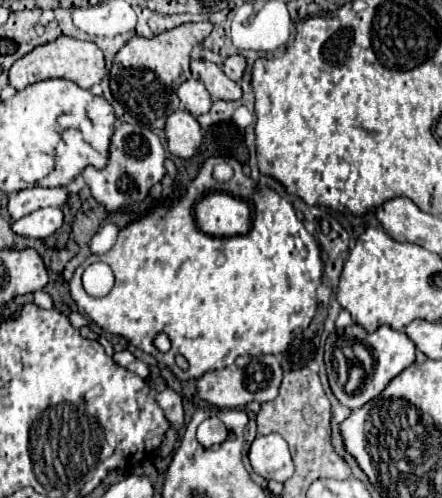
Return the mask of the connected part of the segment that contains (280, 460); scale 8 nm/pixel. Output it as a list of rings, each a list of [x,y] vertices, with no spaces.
[[[280,434],[256,436],[248,456],[254,472],[266,480],[286,482],[294,474],[294,464],[288,452],[288,444]]]

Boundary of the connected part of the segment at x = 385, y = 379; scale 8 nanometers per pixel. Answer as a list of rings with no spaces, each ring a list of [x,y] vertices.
[[[356,324],[356,338],[360,338],[370,350],[372,350],[372,356],[374,356],[374,360],[376,360],[376,366],[374,366],[374,374],[366,380],[366,386],[364,386],[364,390],[360,392],[360,394],[346,394],[344,392],[344,388],[340,388],[340,392],[334,392],[334,396],[344,404],[344,406],[348,406],[348,408],[352,408],[352,410],[356,410],[356,408],[360,408],[360,406],[364,406],[366,402],[370,402],[372,398],[376,398],[386,386],[388,386],[388,382],[392,380],[392,378],[396,378],[404,368],[408,368],[412,362],[414,362],[414,342],[406,336],[406,332],[400,332],[400,330],[394,330],[394,328],[390,328],[390,326],[380,326],[376,332],[372,332],[372,334],[368,334],[362,326],[358,326]]]

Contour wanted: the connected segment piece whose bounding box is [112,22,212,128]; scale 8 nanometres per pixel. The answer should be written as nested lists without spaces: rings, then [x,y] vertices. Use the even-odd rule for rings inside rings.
[[[196,22],[176,26],[154,38],[130,38],[116,54],[112,66],[112,92],[116,92],[116,100],[120,100],[136,120],[148,120],[148,126],[164,128],[164,120],[178,110],[178,86],[190,78],[190,50],[210,32],[210,22]]]

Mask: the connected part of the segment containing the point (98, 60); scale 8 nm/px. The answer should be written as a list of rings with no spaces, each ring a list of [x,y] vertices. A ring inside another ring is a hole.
[[[60,36],[54,42],[42,44],[38,48],[34,48],[30,54],[16,60],[10,68],[10,86],[14,86],[16,90],[22,90],[28,84],[34,84],[40,80],[68,78],[68,80],[76,82],[80,88],[88,90],[92,84],[100,82],[104,74],[106,74],[104,56],[102,56],[102,50],[94,42],[84,42],[84,40],[76,40],[70,36]]]

